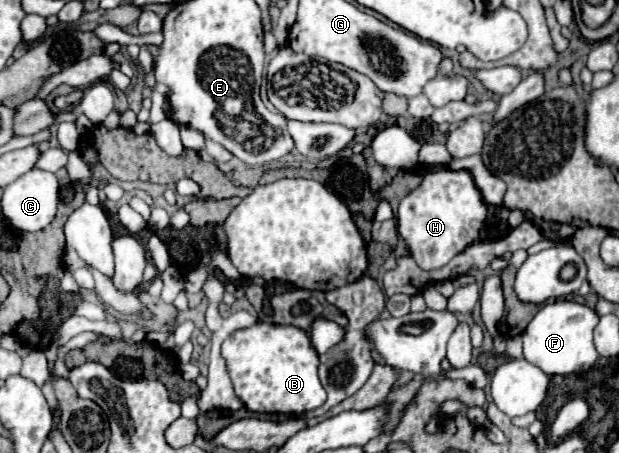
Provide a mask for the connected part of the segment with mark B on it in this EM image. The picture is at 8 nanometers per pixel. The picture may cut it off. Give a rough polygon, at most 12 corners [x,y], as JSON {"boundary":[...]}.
{"boundary":[[260,322],[222,342],[252,412],[324,404],[318,354],[294,324]]}

